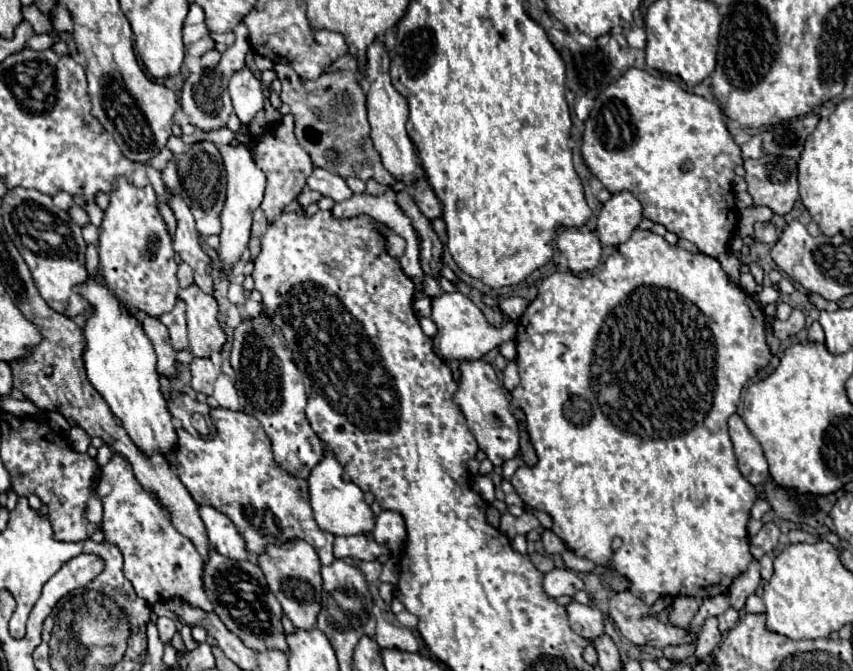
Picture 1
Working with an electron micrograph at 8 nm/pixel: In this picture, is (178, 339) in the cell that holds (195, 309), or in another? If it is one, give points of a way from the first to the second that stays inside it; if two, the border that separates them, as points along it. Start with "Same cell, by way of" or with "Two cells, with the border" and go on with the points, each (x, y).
Two cells, with the border (178, 300), (182, 300), (185, 303), (189, 350)

